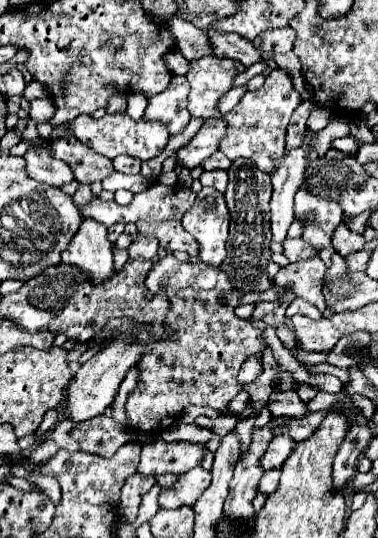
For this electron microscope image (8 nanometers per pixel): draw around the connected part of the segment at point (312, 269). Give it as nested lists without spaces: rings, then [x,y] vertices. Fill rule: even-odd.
[[[316,255],[314,259],[306,259],[306,261],[298,261],[282,267],[274,277],[274,285],[290,287],[298,297],[316,305],[324,313],[326,311],[326,303],[322,295],[324,271],[326,267],[322,259]]]

